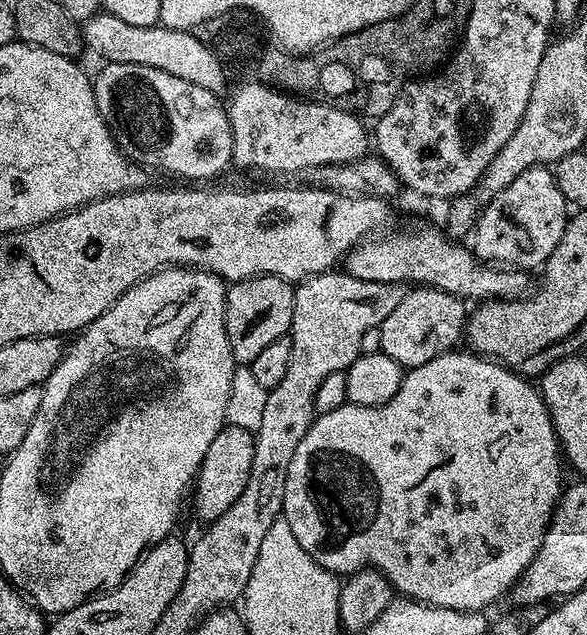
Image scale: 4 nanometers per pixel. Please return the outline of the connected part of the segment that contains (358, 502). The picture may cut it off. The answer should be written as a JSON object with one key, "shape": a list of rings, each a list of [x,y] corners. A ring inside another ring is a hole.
{"shape":[[[468,349],[457,350],[447,350],[423,365],[408,368],[399,385],[399,393],[383,405],[364,407],[347,401],[331,413],[317,415],[303,441],[299,441],[291,465],[287,465],[287,489],[283,489],[281,509],[287,525],[291,525],[291,533],[295,533],[295,541],[311,553],[320,567],[334,573],[352,573],[372,565],[385,572],[402,596],[456,611],[484,612],[485,607],[514,590],[517,580],[533,560],[533,552],[543,534],[541,503],[552,504],[563,490],[563,452],[549,417],[549,408],[545,406],[540,390],[534,384],[532,387],[526,376],[506,367],[496,358],[478,355]]]}

